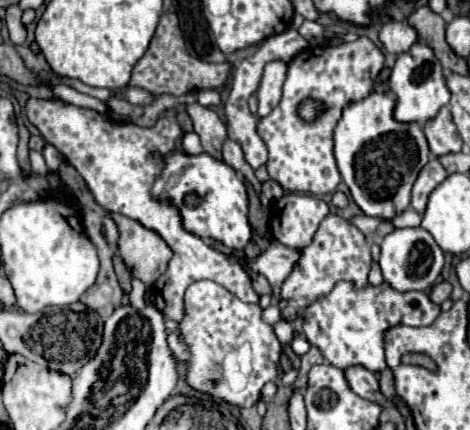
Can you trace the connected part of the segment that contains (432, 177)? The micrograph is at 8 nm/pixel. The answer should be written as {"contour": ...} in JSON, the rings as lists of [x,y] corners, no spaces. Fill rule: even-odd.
{"contour":[[[431,157],[429,163],[419,171],[417,175],[417,181],[413,183],[413,189],[411,189],[411,207],[419,213],[425,211],[425,203],[427,203],[427,197],[431,195],[431,191],[447,177],[447,171],[443,169],[443,165],[439,163],[439,159]]]}

